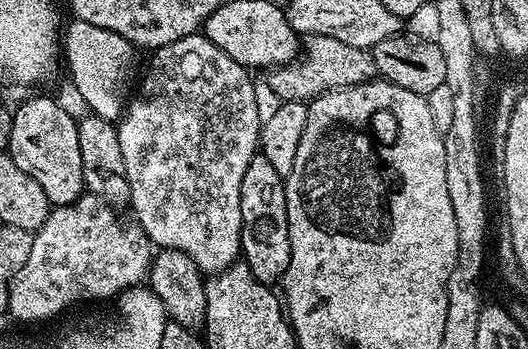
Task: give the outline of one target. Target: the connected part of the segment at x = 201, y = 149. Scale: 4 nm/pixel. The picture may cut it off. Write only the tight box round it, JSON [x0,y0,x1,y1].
[116,32,261,276]

